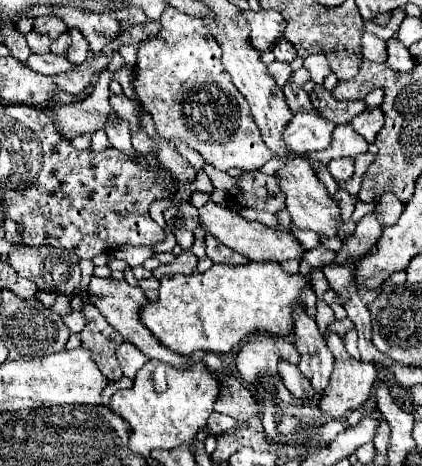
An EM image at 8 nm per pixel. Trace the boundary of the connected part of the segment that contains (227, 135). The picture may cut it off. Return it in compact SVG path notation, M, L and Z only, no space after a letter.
M168 8L160 18L162 30L156 38L150 38L142 46L156 46L152 54L142 56L142 46L138 50L138 60L134 68L134 86L140 96L142 106L150 112L156 130L166 140L182 140L190 148L194 148L206 162L210 162L216 170L226 172L228 168L244 168L256 170L262 168L274 154L266 150L262 142L262 134L258 134L258 126L250 114L246 98L232 84L230 74L222 68L220 56L222 50L218 42L206 28L206 22L200 18L188 18L188 14L178 12L176 8Z

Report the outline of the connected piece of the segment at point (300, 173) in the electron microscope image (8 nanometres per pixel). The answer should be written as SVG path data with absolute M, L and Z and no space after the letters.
M294 158L288 166L278 170L280 186L286 194L286 210L290 212L292 224L296 228L308 228L314 230L326 238L338 238L338 230L344 224L340 218L340 208L338 204L328 196L324 184L320 184L320 180L316 178L310 162L306 158Z

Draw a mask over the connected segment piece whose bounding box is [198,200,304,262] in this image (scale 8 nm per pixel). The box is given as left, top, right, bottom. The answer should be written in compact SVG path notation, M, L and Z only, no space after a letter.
M212 200L206 206L198 208L198 212L200 212L200 224L212 236L216 236L224 246L228 246L232 250L238 250L240 254L246 254L246 258L250 258L250 260L276 260L276 262L282 262L282 260L302 258L302 254L304 254L304 248L294 238L294 234L286 232L282 226L280 228L270 228L270 226L264 226L260 222L248 222L238 212L230 210L228 206L220 206Z

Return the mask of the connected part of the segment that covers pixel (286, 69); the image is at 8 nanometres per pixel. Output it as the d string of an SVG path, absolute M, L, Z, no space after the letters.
M274 60L270 66L268 66L268 72L270 72L270 76L276 80L276 84L278 86L284 86L286 82L288 82L288 78L290 78L290 64L288 62L278 62L278 60Z

